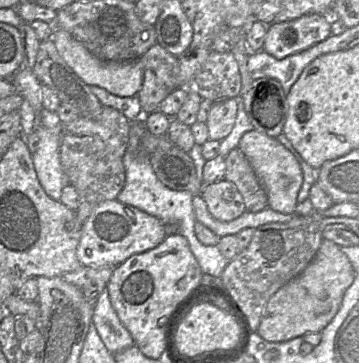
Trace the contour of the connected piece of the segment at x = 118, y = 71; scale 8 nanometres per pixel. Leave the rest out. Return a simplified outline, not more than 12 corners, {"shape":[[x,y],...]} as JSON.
{"shape":[[53,28],[62,59],[87,85],[137,96],[140,58],[101,60],[69,32]]}

